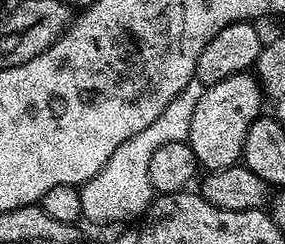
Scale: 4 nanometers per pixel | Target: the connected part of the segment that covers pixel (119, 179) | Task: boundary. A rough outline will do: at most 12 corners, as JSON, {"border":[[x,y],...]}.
{"border":[[189,81],[155,123],[80,186],[86,222],[129,223],[155,196],[151,155],[189,140],[205,86]]}

